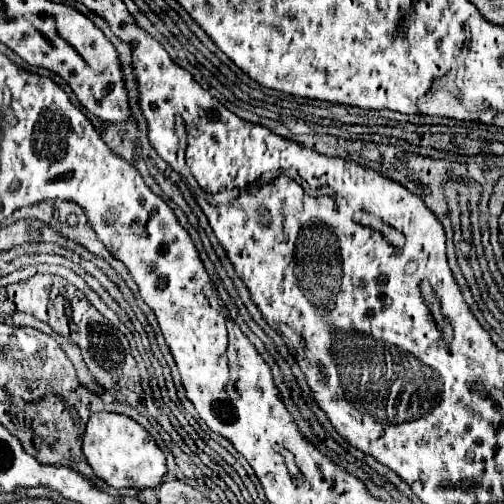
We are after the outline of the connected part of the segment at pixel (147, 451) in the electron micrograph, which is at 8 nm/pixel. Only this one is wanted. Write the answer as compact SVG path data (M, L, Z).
M93 413L87 421L81 449L95 475L115 489L157 487L161 483L161 477L167 473L165 455L153 437L137 421L119 413Z

